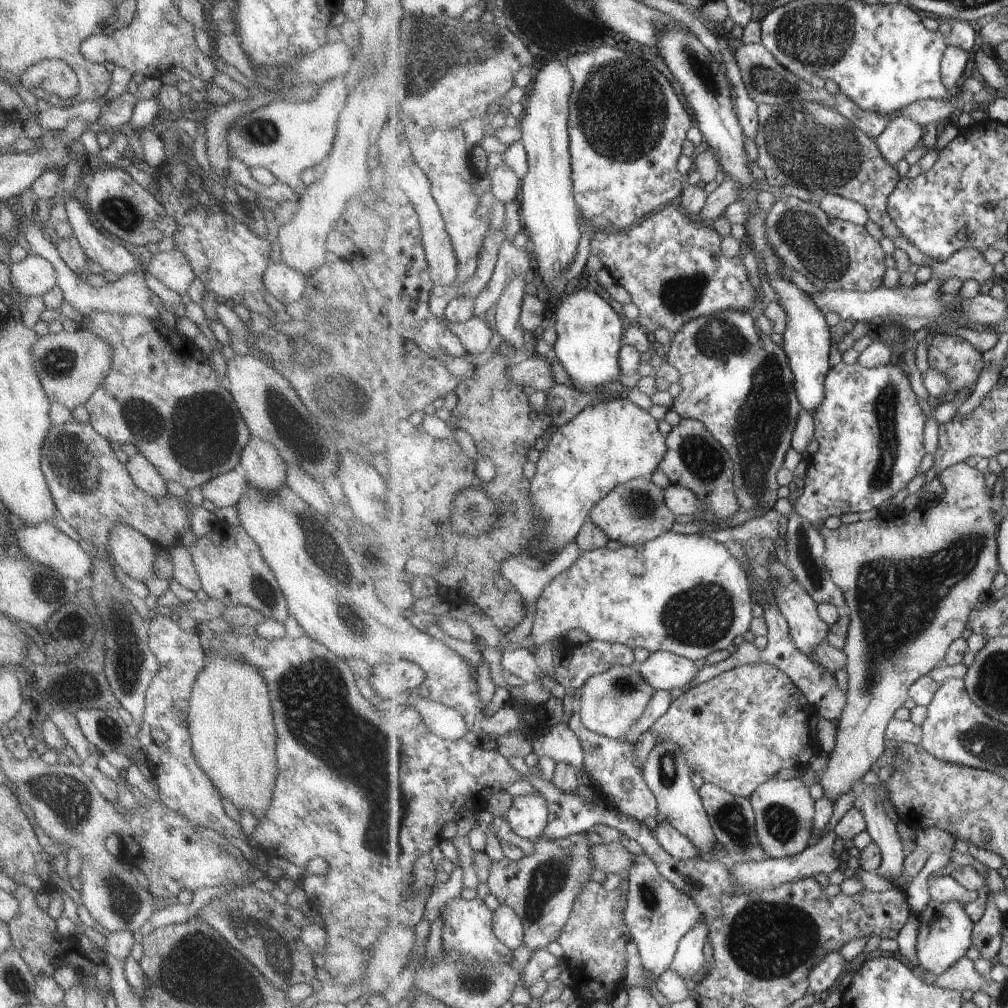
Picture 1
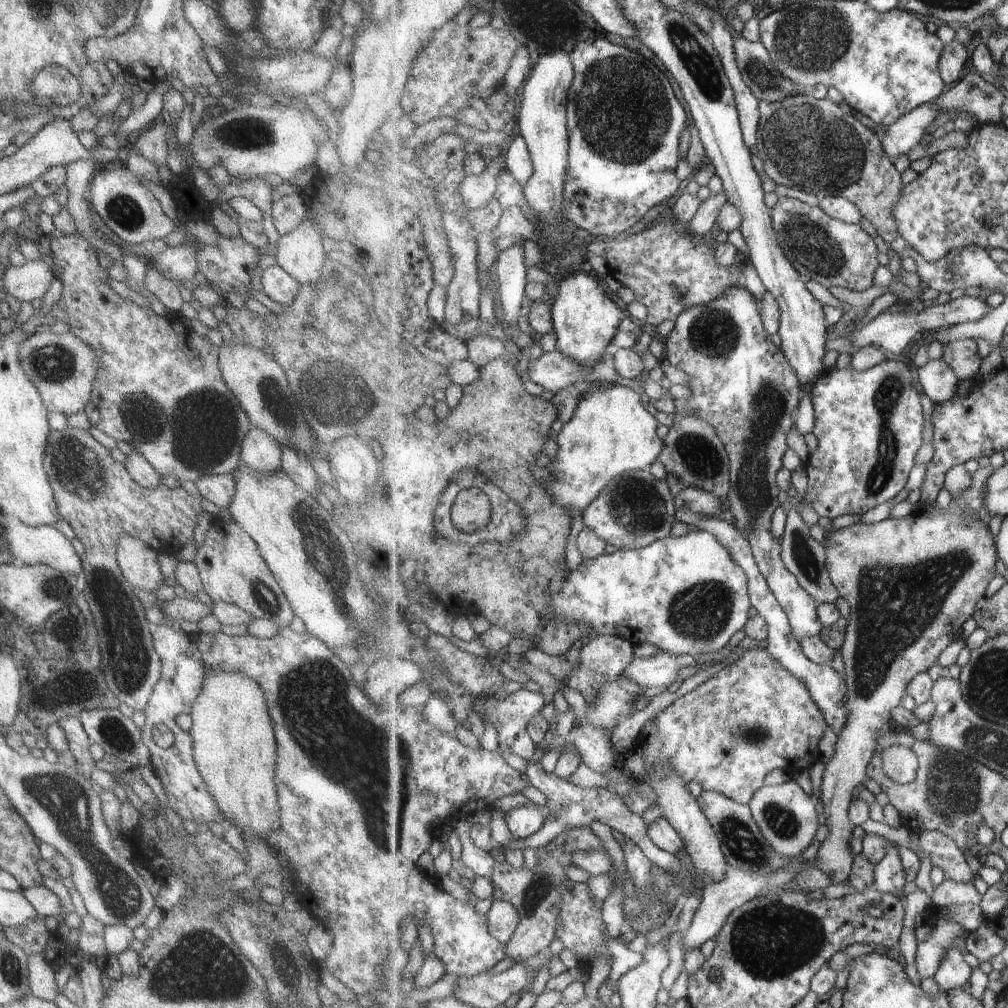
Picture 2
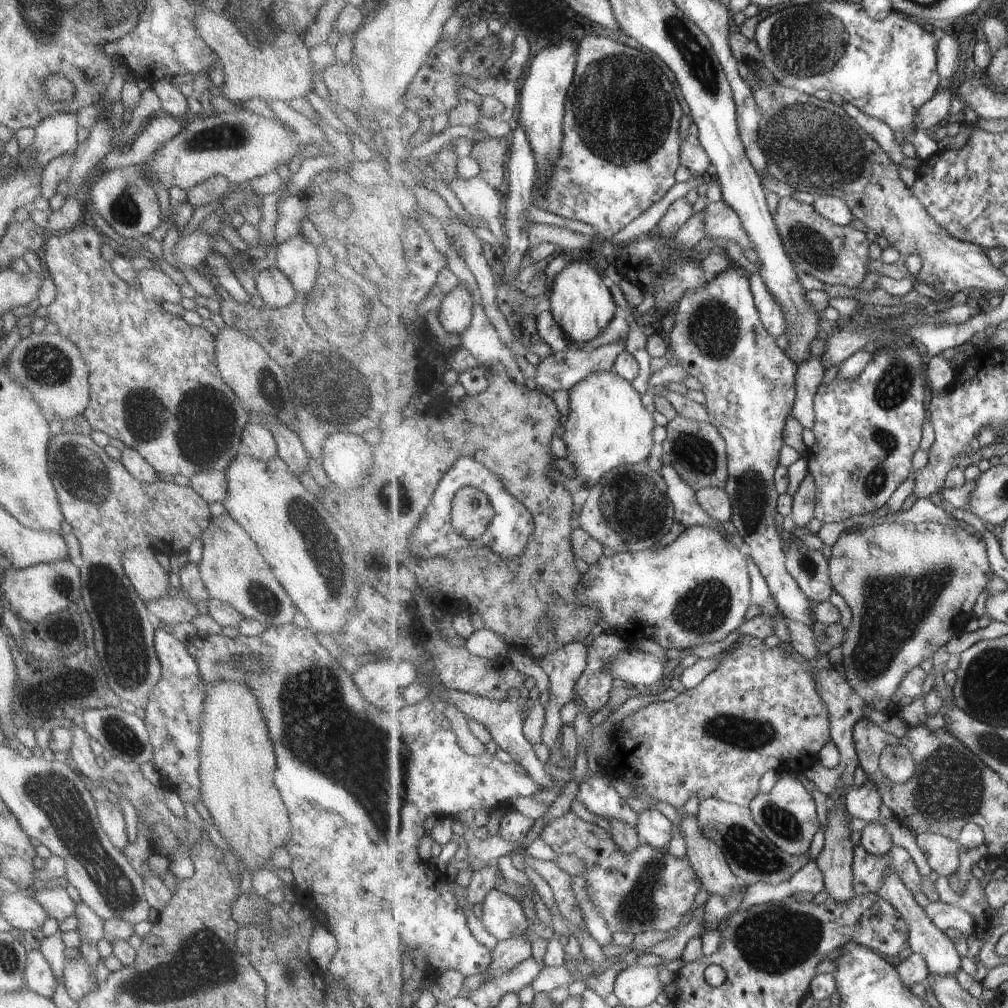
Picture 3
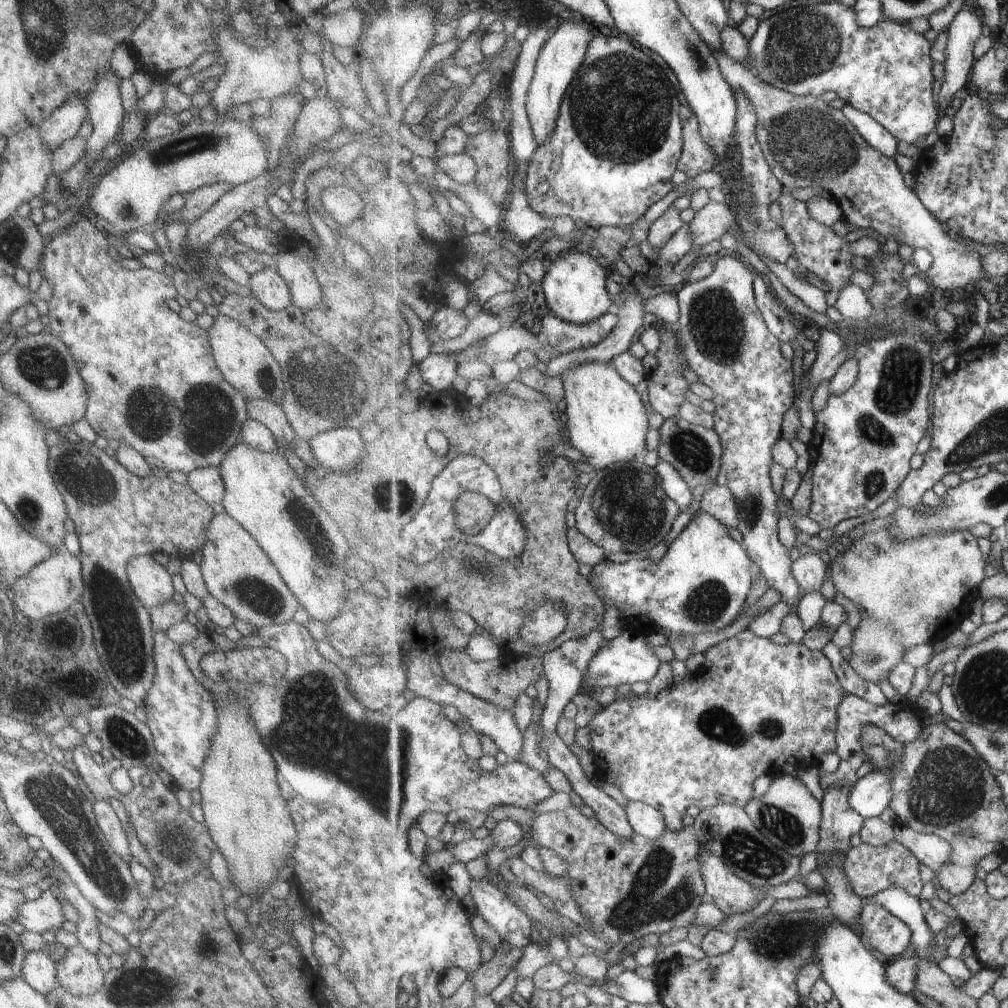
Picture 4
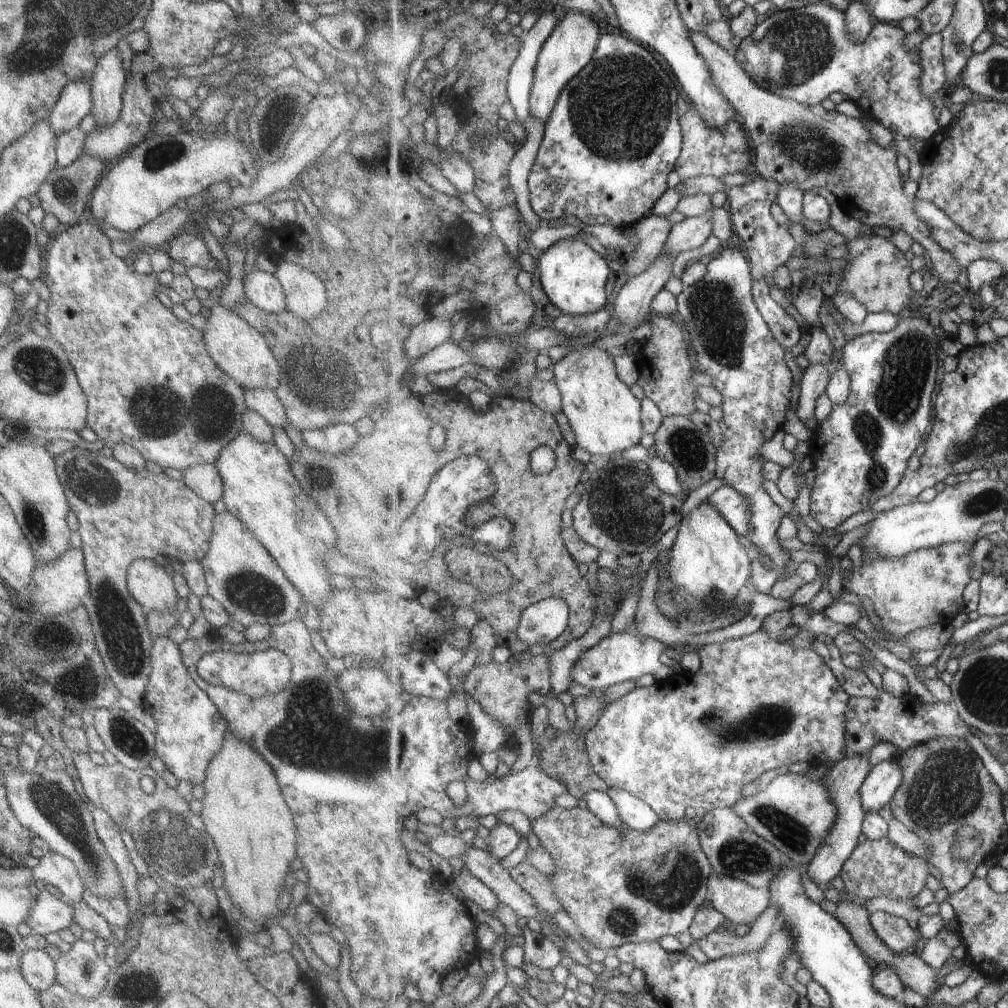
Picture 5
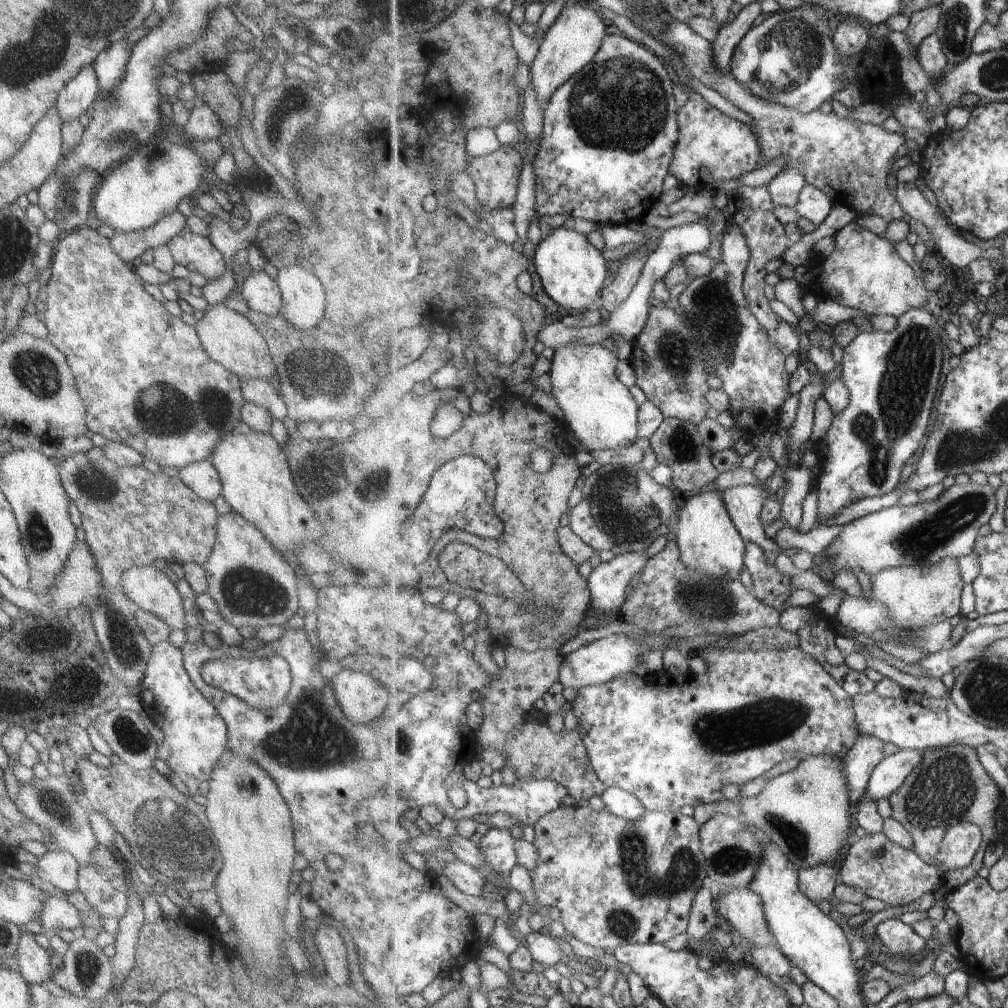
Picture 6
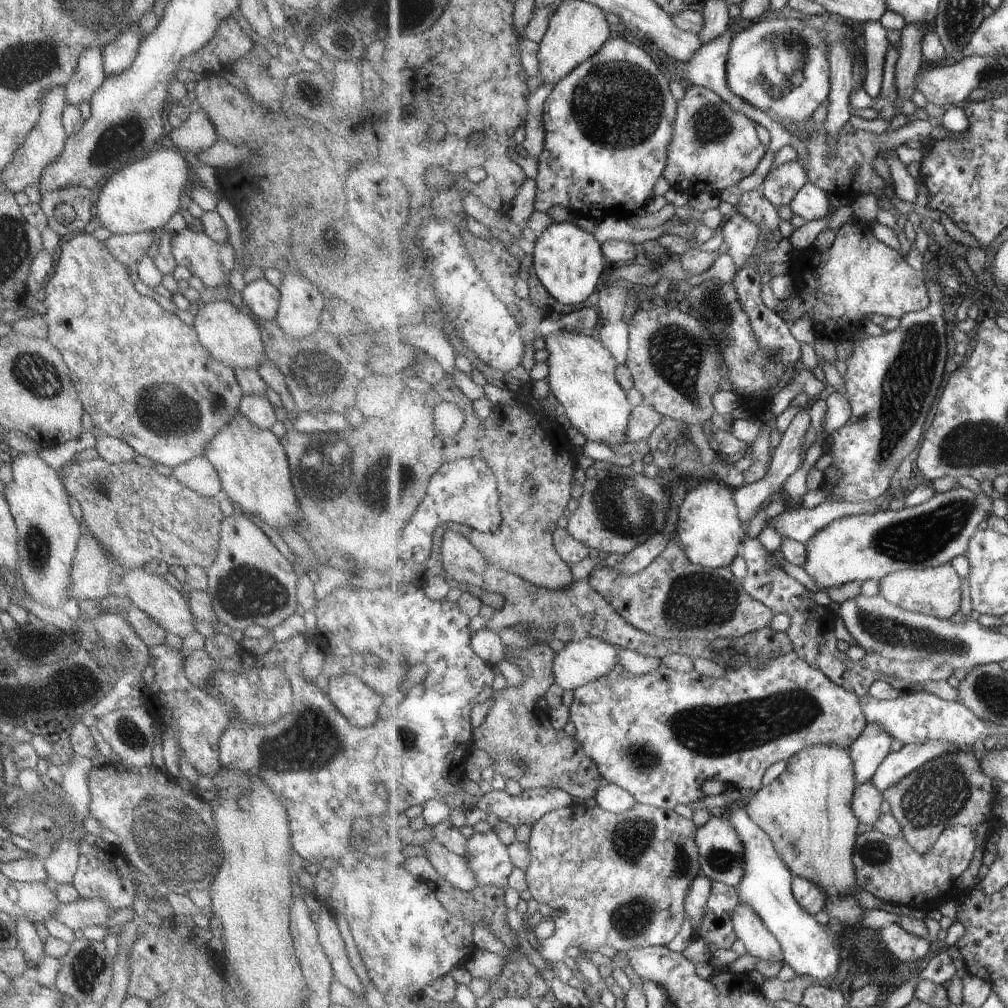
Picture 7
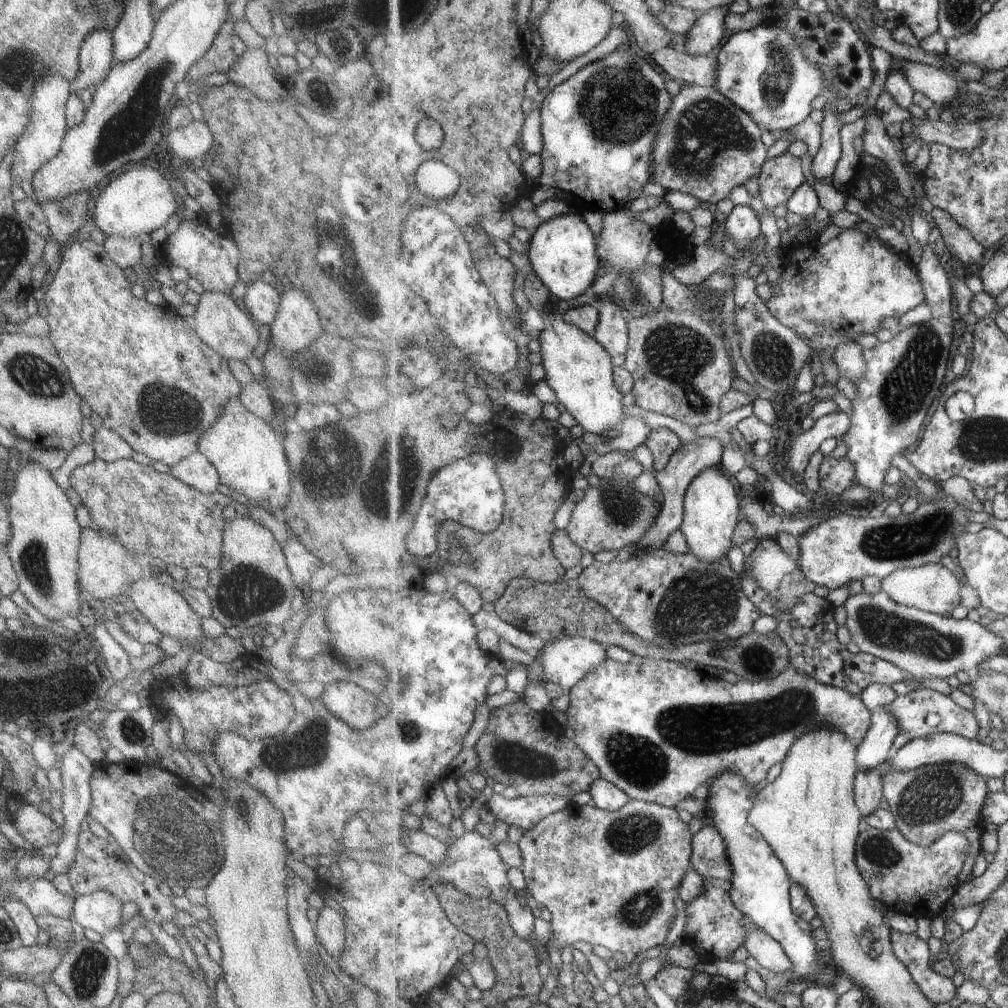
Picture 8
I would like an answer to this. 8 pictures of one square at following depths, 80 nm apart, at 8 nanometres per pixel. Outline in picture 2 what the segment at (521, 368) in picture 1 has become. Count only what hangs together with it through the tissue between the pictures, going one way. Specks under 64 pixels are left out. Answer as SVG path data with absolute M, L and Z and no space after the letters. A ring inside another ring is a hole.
M559 347L550 353L543 353L533 364L529 364L527 373L531 380L540 384L549 395L560 390L574 389L573 384L581 380L585 382L621 380L613 353L594 367L582 367Z

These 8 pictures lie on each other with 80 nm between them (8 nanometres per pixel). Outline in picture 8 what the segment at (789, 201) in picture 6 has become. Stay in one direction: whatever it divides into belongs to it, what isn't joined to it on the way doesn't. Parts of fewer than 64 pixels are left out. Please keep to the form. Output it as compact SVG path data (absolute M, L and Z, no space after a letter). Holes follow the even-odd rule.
M791 152L768 160L760 176L760 196L765 200L765 204L773 209L778 204L787 204L789 198L805 184L803 162Z

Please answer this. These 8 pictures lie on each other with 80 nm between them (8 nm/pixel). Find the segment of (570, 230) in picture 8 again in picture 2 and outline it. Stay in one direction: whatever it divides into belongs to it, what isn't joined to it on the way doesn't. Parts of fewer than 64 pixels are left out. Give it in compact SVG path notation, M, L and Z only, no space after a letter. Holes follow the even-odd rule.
M575 271L558 282L559 292L552 305L556 347L582 367L594 367L611 355L615 333L622 323L623 313L607 290L586 271Z

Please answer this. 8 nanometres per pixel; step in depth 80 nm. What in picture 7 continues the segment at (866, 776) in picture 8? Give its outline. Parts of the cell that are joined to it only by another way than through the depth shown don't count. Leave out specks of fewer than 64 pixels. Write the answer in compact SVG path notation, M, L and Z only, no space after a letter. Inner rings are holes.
M873 780L863 782L856 786L854 794L854 812L861 824L865 824L868 830L875 829L875 824L881 818L881 806L883 806L883 794L873 784Z

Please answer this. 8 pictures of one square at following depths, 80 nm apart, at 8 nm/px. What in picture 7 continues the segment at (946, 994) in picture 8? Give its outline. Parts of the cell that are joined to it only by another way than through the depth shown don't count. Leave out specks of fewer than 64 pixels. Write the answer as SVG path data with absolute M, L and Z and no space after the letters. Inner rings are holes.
M899 923L881 927L879 936L881 936L888 953L896 960L905 962L905 964L922 961L931 952L929 938L925 939L911 934L907 928L903 928Z

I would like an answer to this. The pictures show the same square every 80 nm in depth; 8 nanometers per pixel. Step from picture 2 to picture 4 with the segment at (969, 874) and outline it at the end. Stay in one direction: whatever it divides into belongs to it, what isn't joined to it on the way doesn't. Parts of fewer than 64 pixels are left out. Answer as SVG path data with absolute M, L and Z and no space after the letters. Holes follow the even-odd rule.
M894 825L895 841L903 843L924 866L929 867L935 874L950 863L951 847L937 835L915 832L912 828Z

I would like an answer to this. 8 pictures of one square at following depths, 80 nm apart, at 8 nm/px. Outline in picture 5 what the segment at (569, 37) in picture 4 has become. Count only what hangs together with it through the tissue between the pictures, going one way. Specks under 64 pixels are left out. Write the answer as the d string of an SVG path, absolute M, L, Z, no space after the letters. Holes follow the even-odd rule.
M570 12L554 28L546 40L535 68L534 86L531 96L532 115L545 122L549 121L558 105L562 91L580 74L593 60L599 45L601 28L592 18L585 14Z

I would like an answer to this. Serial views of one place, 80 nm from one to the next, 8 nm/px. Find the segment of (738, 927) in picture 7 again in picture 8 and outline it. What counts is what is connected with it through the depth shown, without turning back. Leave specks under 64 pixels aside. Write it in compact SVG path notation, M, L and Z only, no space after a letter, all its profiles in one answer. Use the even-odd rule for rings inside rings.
M755 924L755 928L747 932L747 940L743 942L743 946L768 972L779 974L793 971L793 962L785 953L783 946L773 936L769 936L761 926Z

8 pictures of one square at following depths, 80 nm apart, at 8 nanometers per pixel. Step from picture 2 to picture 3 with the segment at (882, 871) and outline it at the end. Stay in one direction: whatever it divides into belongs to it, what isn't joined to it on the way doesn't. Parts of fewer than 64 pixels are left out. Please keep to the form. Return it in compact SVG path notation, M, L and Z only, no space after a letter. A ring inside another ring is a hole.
M888 871L884 883L878 890L878 893L887 899L899 911L904 921L910 926L909 946L913 954L919 954L928 963L930 972L934 975L955 975L960 978L964 975L961 971L961 956L955 948L955 944L950 940L950 933L941 930L926 913L925 908L921 908L913 896L913 891L907 886L907 883L900 875Z

